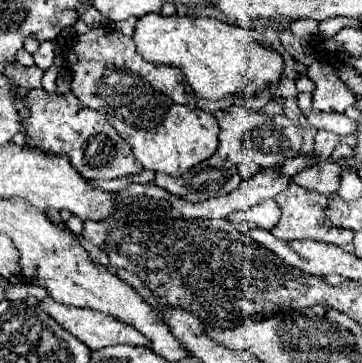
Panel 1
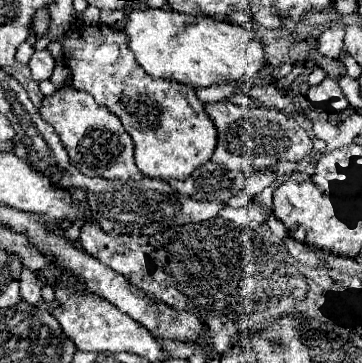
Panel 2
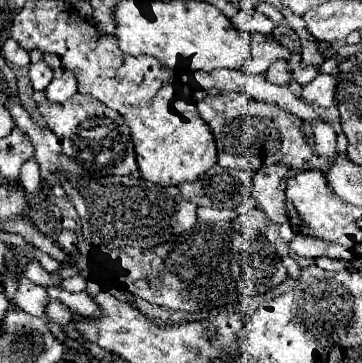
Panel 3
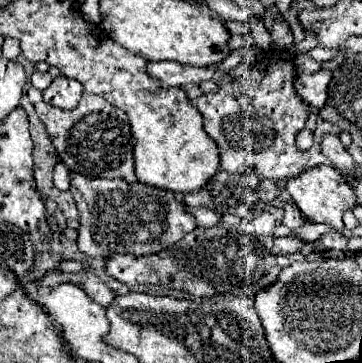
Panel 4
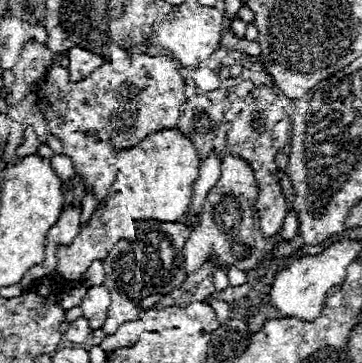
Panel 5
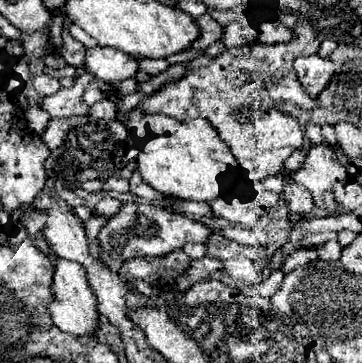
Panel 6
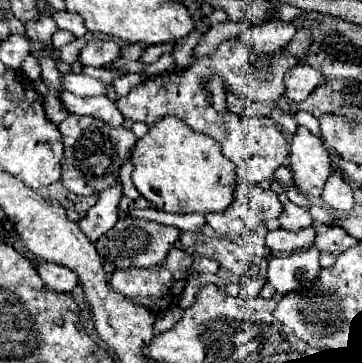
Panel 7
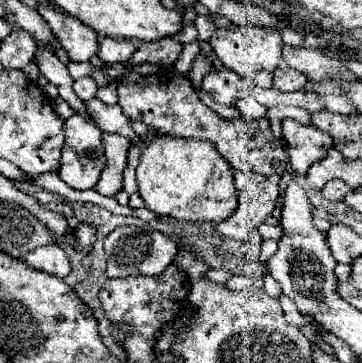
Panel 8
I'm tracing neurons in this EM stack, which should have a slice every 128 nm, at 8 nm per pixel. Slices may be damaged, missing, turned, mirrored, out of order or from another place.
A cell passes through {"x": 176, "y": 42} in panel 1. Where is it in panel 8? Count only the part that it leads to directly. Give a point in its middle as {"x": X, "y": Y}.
{"x": 123, "y": 10}

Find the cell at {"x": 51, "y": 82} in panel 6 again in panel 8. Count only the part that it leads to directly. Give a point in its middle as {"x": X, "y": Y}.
{"x": 86, "y": 88}

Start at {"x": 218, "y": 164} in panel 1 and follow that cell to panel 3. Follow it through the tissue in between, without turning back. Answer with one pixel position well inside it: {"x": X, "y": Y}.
{"x": 222, "y": 189}

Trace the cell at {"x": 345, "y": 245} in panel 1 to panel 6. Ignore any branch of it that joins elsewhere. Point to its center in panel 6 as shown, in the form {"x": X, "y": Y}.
{"x": 320, "y": 168}

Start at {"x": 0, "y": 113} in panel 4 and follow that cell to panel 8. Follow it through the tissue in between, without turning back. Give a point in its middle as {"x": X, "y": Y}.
{"x": 17, "y": 52}

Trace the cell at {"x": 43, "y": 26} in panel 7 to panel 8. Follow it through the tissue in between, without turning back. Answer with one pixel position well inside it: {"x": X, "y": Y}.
{"x": 57, "y": 73}

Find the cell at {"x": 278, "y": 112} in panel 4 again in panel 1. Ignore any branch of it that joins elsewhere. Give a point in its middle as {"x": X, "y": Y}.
{"x": 246, "y": 136}

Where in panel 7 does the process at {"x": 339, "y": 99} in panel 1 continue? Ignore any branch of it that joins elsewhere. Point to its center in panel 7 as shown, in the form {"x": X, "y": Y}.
{"x": 301, "y": 81}

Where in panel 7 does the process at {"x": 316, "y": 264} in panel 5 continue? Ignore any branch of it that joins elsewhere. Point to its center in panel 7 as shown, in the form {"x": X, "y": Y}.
{"x": 59, "y": 279}

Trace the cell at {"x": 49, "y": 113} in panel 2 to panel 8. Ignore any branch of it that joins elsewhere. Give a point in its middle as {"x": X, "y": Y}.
{"x": 83, "y": 159}

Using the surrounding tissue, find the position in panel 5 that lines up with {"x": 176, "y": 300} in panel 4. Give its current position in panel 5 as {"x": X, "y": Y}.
{"x": 299, "y": 176}

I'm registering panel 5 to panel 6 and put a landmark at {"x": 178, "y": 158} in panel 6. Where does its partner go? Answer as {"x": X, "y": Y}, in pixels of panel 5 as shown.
{"x": 163, "y": 182}

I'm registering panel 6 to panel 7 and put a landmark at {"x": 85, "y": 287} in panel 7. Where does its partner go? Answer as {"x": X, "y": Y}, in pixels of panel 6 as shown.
{"x": 93, "y": 281}

